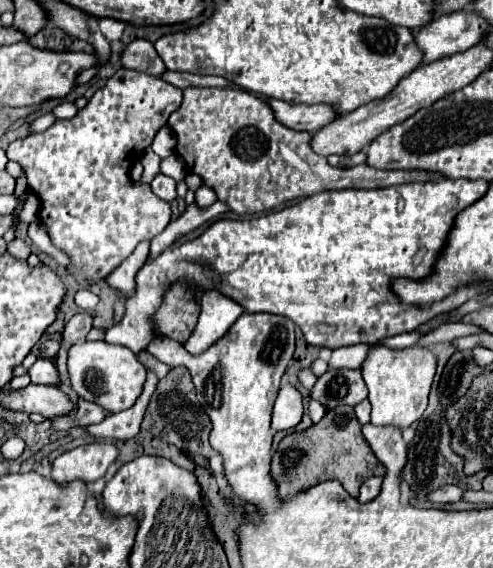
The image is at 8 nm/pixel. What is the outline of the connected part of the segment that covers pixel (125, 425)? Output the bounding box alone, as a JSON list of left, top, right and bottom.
[85,371,158,440]

